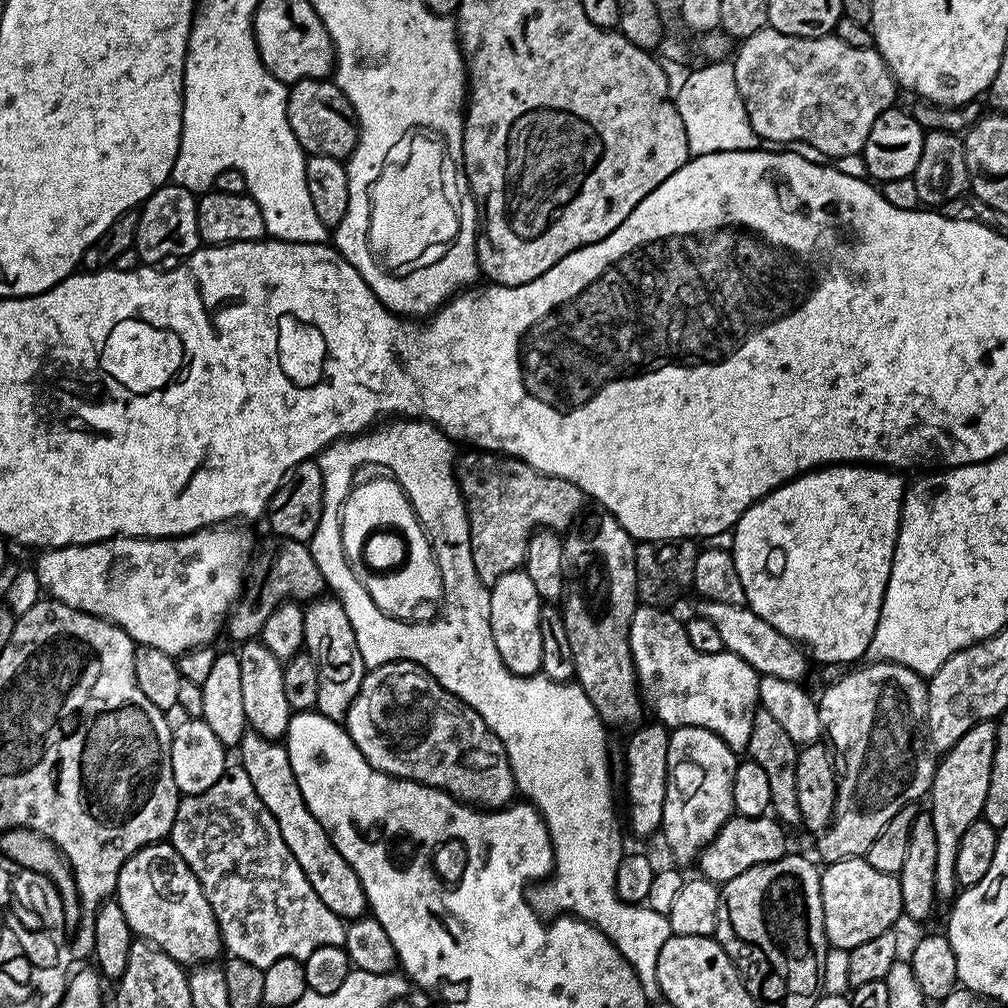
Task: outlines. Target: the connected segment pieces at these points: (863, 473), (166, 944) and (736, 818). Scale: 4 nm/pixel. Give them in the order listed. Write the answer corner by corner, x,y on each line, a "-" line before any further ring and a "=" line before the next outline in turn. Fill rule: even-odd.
834,464
817,468
797,476
781,488
775,488
769,496
763,496
758,503
751,504
731,533
730,551
734,558
734,570
738,570
738,578
742,581
744,604
751,612
758,614
762,622
770,622
770,626
774,626
778,634
786,634
786,638
795,640
807,649
813,661
852,666
868,655
870,638
874,638
874,626
878,626
878,614
882,610
882,598
886,594
886,582
890,582
890,566
894,562
894,546
900,529
900,511
906,487
906,480
900,476
903,475
899,471
867,464
=
171,842
148,844
142,850
135,852
118,874
114,899
118,902
118,906
122,906
122,914
126,914
126,922
130,922
133,937
146,940
156,948
161,948
166,955
174,958
182,966
207,964
215,961
216,955
222,952
220,927
214,918
214,912
210,910
210,902
198,878
194,878
190,866
182,862
182,854
174,850
=
733,815
732,819
724,823
722,830
718,830
716,837
700,853
699,875
705,880
711,880
717,886
723,886
726,882
730,882
730,878
738,878
738,874
743,874
754,866
769,864
789,855
788,836
784,832
787,832
785,825
771,815

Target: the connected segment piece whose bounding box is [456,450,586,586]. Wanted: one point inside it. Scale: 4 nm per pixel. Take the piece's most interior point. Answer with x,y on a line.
506,500

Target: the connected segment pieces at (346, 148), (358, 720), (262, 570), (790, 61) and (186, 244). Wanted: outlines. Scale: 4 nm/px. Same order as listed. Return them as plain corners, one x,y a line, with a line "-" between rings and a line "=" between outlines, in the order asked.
302,78
288,90
286,114
294,138
308,156
332,157
345,161
357,146
359,128
349,100
331,79
=
399,660
367,669
358,694
348,703
342,723
362,758
366,758
374,770
449,792
455,800
463,800
465,804
485,810
507,808
517,795
506,750
490,726
482,722
473,708
450,694
428,671
414,662
=
272,540
259,541
249,563
244,591
239,600
228,613
226,636
235,642
257,639
266,626
266,618
274,614
280,604
289,602
311,602
326,592
322,578
322,570
318,570
318,562
314,562
311,547
303,540
=
767,27
739,41
734,78
760,140
808,142
827,158
863,153
878,114
897,103
898,85
875,47
846,46
835,34
802,38
=
171,182
163,184
150,198
140,205
138,211
138,230
136,231
135,248
144,266
160,266
171,256
183,258
193,256
202,246
198,234
197,193
186,190

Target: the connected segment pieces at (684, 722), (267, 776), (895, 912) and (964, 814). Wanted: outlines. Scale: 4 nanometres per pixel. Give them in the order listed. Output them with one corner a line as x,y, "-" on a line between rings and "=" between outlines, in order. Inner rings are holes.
640,606
630,622
630,654
636,682
640,685
647,707
656,715
653,717
669,729
686,726
705,728
718,734
718,738
722,738
732,752
747,753
750,726
754,726
754,714
760,703
760,673
733,652
725,650
718,654
702,654
702,650
694,650
694,646
690,646
690,638
686,638
684,624
676,621
668,612
671,611
=
249,730
240,740
238,751
238,763
246,770
246,774
250,774
250,782
258,798
262,798
262,806
266,806
270,814
274,814
274,822
278,822
278,830
282,830
282,842
290,846
290,854
294,854
294,862
302,866
302,874
306,874
306,882
314,886
314,894
318,894
318,898
322,898
322,903
341,920
351,922
360,919
369,911
362,882
358,882
358,874
354,874
346,858
338,854
326,830
322,830
318,818
310,814
302,798
302,790
298,790
287,747
283,743
267,740
=
855,856
828,864
820,873
820,889
822,890
822,918
829,945
834,948
849,950
862,946
862,942
870,942
870,938
878,938
878,934
886,934
897,926
896,919
901,919
902,886
899,875
882,874
882,870
874,870
867,858
=
983,720
970,726
970,730
966,730
966,734
958,738
956,745
939,757
936,773
932,776
930,811
938,845
934,886
941,901
951,901
957,895
954,862
958,858
958,842
962,842
962,834
966,834
966,830
970,830
970,826
974,826
974,822
984,814
986,793
990,791
990,770
994,766
996,729
997,725
991,720

